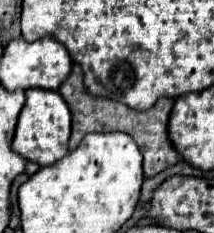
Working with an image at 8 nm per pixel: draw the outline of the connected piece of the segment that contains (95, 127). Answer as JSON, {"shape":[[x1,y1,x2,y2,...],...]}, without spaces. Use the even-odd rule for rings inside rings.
{"shape":[[74,63,70,77,60,85,58,91,60,91,60,95,64,97,64,101,68,103,70,111,72,111,70,149,76,149,78,143,84,139,84,135,88,135,92,131,100,131,100,133,124,131,124,133,130,133,134,137,134,141,138,143,138,147,144,155,144,175,146,177,152,177,152,175,156,175,156,173,164,171,166,167,180,161,180,153,174,149,174,145,170,143,170,137,168,137,168,119,170,119,174,99,162,97,148,111,142,111,142,113,132,111,124,103,116,103,112,99,100,99,96,95,90,95,88,89,84,87,84,75,82,75,82,67,78,63]]}

